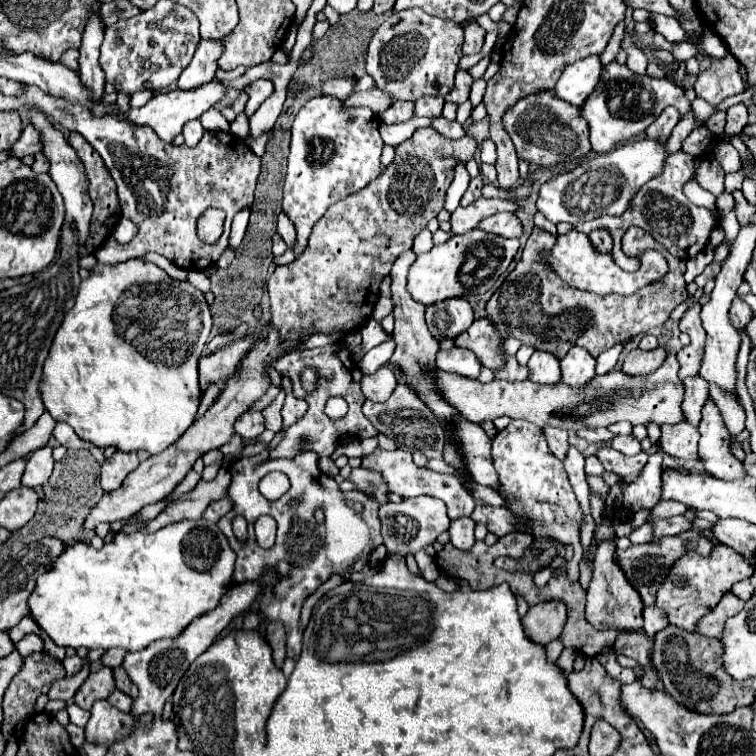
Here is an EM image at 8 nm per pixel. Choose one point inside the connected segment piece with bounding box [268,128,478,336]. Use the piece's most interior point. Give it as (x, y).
(333, 284)

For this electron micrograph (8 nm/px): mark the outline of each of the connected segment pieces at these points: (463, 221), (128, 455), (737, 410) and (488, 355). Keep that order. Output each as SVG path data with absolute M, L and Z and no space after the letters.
M478 198L476 202L472 202L466 208L456 208L452 212L450 224L452 224L452 232L454 234L464 234L472 228L476 228L484 218L498 214L498 212L514 212L516 204L514 202L506 202L506 200L498 200L498 198Z
M114 452L116 456L104 460L102 472L100 472L100 484L104 492L118 490L124 482L124 478L140 464L140 458L136 452Z
M710 384L710 398L720 410L720 416L724 420L724 426L728 428L730 436L738 436L746 428L746 412L732 392L724 392L720 386Z
M478 318L462 336L458 336L454 340L456 346L464 346L464 348L470 348L478 360L488 366L488 368L504 368L504 356L500 354L500 348L498 348L498 340L500 340L500 334L496 332L496 328L492 326L492 322L488 318Z

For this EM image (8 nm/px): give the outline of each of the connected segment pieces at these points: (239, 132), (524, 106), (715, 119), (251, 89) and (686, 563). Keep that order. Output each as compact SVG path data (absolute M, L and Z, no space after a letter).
M244 112L230 124L230 134L234 134L240 140L248 136L248 118L244 116Z
M552 90L520 98L504 112L502 126L516 146L516 156L538 168L550 168L560 162L578 160L592 152L592 144L588 140L588 122L580 116L580 106L566 104L566 100L558 98Z
M718 110L718 112L714 112L712 116L710 116L710 120L708 120L708 128L716 134L716 136L720 136L722 132L724 132L724 122L726 122L726 110Z
M256 80L246 88L246 92L248 92L248 104L246 104L244 112L248 118L252 118L254 112L260 108L260 104L266 98L270 98L270 94L274 92L274 84L272 84L272 80Z
M718 546L710 556L698 556L694 552L686 552L670 570L668 578L664 580L660 592L656 594L656 606L668 612L668 620L672 626L678 626L688 632L696 632L696 624L700 622L702 616L706 616L720 598L730 592L734 582L740 582L744 578L750 578L754 574L754 568L744 562L744 558L728 548L728 546Z

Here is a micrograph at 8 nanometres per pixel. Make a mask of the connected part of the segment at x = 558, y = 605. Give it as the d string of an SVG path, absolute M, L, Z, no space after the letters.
M548 600L530 606L528 614L522 618L522 624L532 640L548 644L558 638L568 620L568 606L560 600Z

